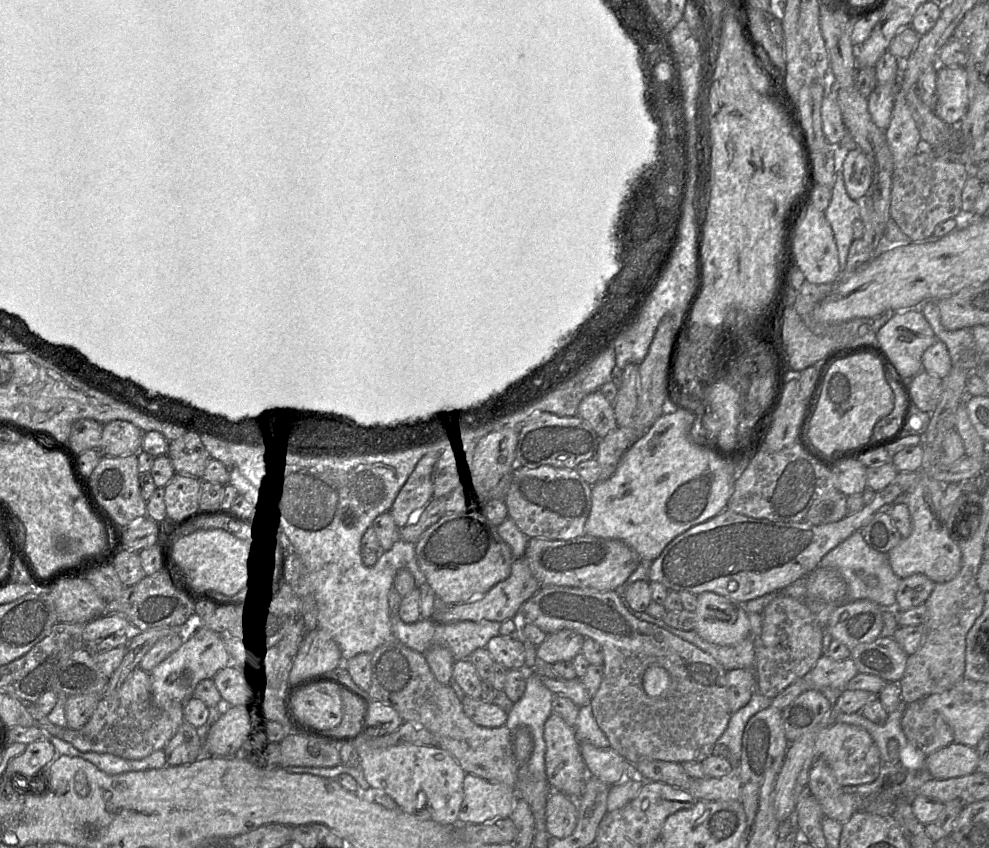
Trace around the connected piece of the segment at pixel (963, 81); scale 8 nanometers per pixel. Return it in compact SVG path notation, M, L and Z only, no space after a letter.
M938 65L934 113L948 126L957 125L968 105L967 73L964 67Z

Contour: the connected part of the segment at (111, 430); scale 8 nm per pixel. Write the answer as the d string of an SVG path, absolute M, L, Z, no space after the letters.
M125 421L103 425L100 453L103 456L137 455L141 450L143 432Z

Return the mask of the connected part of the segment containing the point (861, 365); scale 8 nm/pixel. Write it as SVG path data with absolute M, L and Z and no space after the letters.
M860 353L836 361L829 369L808 427L811 444L824 453L854 447L871 440L875 424L896 404L885 367L873 354Z

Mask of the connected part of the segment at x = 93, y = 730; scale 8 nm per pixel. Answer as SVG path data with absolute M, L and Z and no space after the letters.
M137 667L112 694L101 697L83 727L65 727L63 740L82 752L110 753L138 760L162 750L183 722L182 703L172 704L168 708L156 706L151 695L150 672Z

